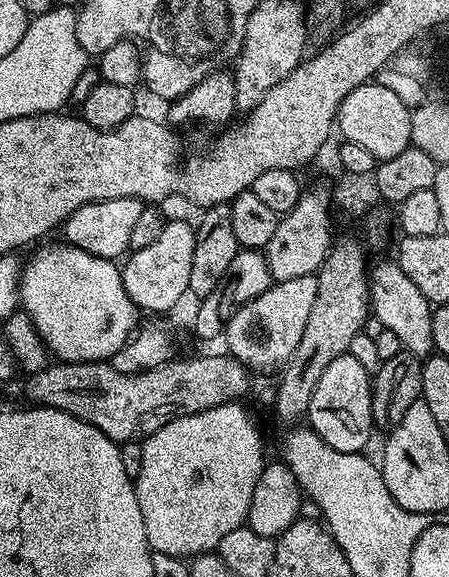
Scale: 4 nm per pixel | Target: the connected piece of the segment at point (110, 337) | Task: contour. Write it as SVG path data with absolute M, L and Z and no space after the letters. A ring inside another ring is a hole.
M43 246L23 265L19 305L32 318L53 359L62 362L108 362L118 348L128 342L138 325L138 307L126 292L121 267L113 259L99 258L77 246Z

